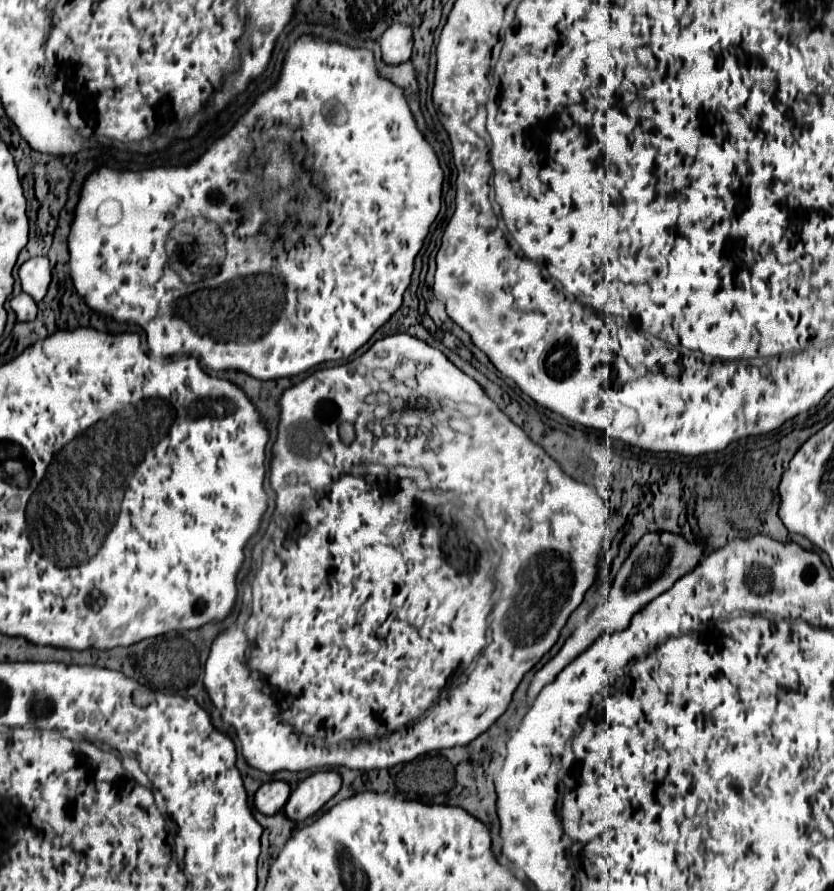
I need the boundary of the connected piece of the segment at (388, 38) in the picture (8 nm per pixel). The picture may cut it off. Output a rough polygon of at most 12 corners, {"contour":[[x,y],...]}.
{"contour":[[391,25],[381,41],[381,59],[401,65],[411,57],[413,33]]}

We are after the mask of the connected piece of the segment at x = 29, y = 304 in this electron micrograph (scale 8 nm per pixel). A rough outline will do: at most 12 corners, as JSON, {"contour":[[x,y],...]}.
{"contour":[[27,293],[13,297],[17,321],[33,321],[37,303]]}

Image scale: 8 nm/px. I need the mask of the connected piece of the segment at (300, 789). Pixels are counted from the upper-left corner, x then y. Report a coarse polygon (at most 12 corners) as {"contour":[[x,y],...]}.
{"contour":[[337,771],[297,785],[283,811],[293,821],[315,815],[339,789]]}

